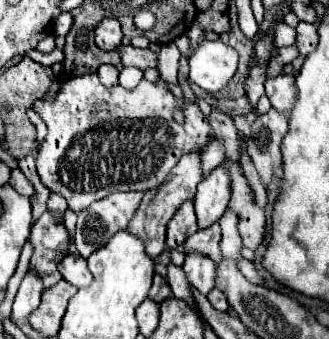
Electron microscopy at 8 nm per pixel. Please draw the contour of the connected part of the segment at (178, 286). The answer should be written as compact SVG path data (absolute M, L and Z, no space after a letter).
M173 263L167 265L167 283L169 283L169 287L171 287L171 291L173 291L173 295L177 299L185 301L187 305L191 305L197 311L197 305L193 305L191 285L189 285L189 281L187 281L187 277L185 277L185 273L183 273L181 267L177 267Z

